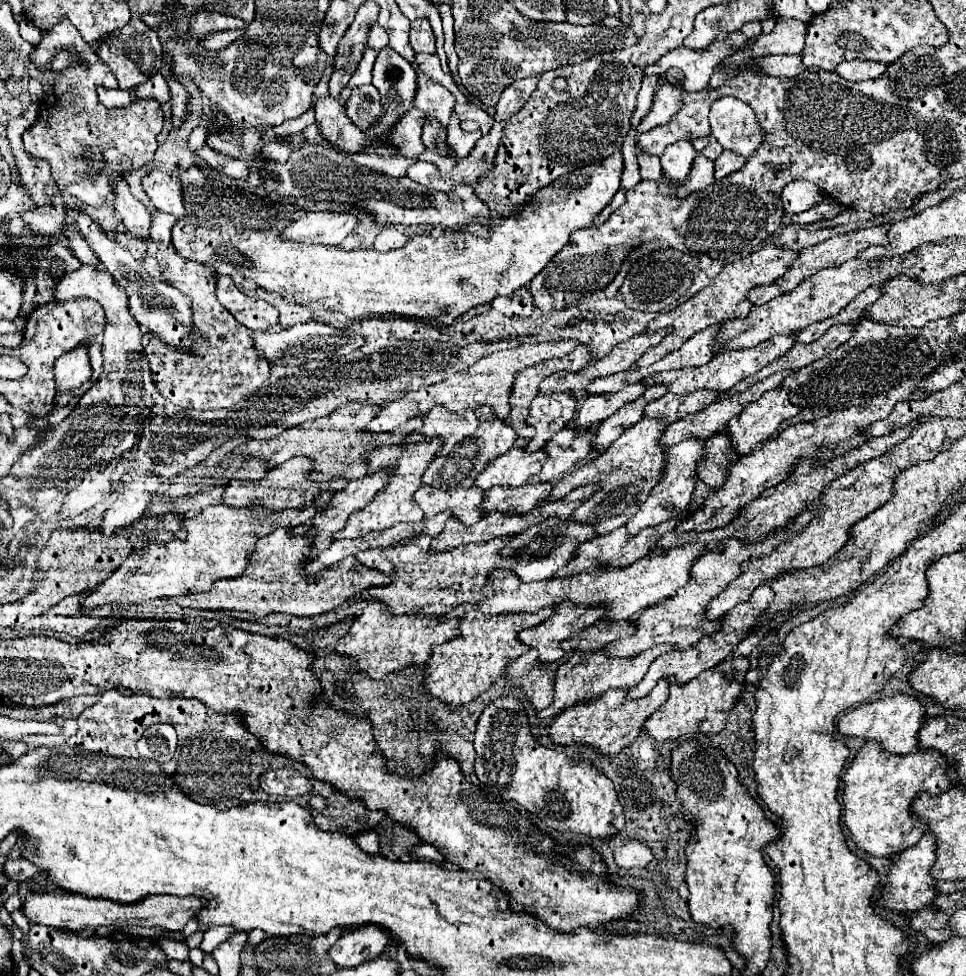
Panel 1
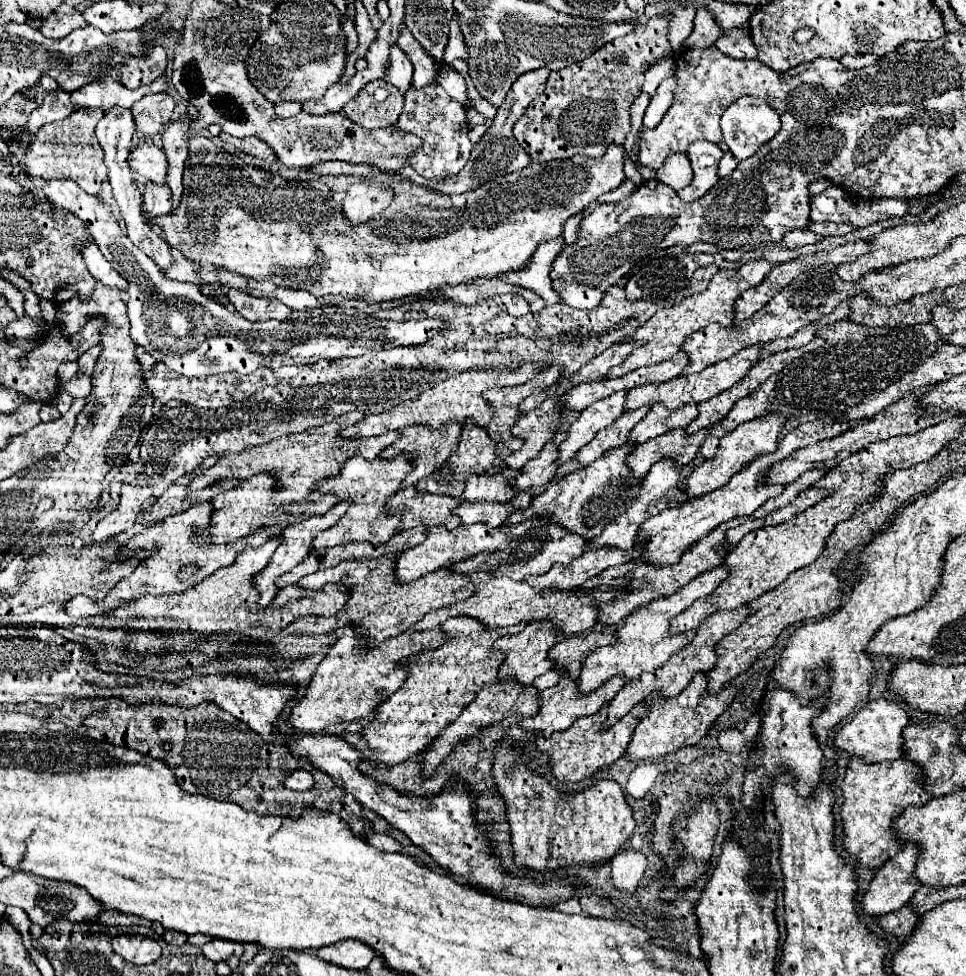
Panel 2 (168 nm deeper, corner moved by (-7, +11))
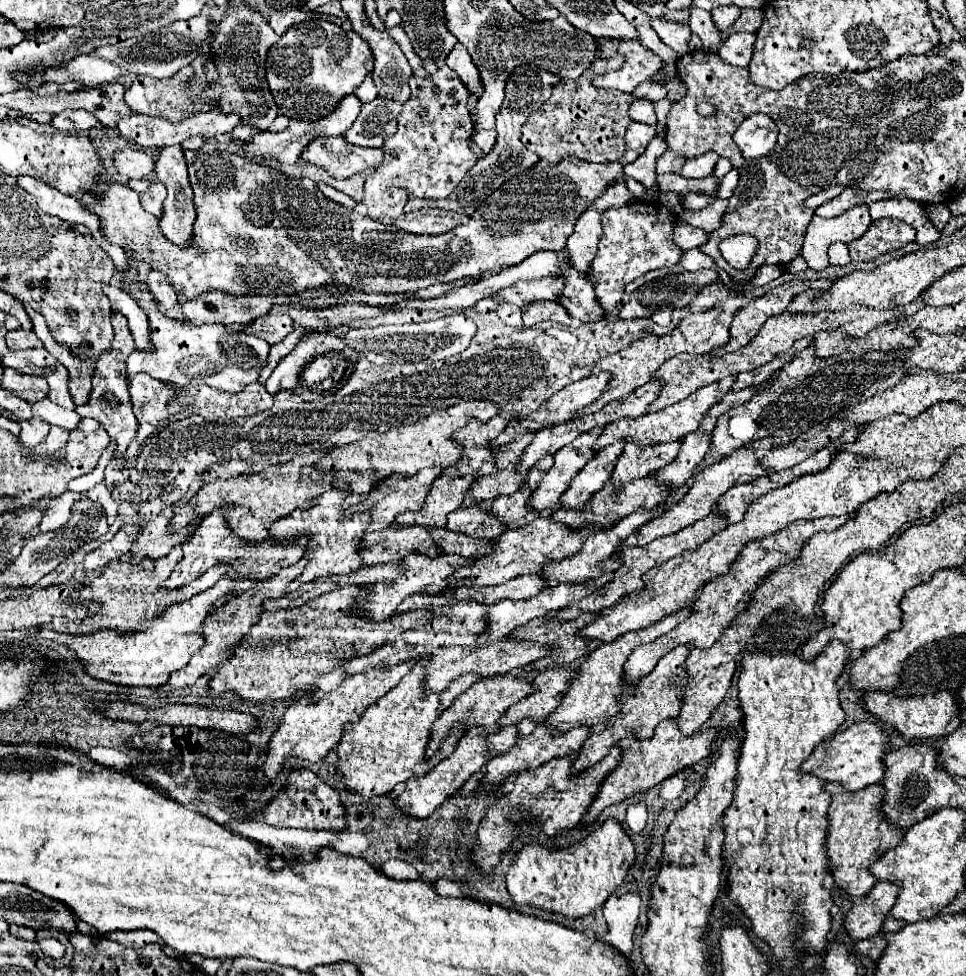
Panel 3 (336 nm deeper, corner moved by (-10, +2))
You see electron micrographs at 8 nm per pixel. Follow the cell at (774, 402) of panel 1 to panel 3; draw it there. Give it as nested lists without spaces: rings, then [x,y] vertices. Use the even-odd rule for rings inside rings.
[[[740,448],[740,450],[732,452],[728,458],[720,460],[720,462],[716,462],[716,464],[712,464],[712,466],[706,466],[706,468],[694,478],[692,488],[688,490],[688,494],[686,494],[678,504],[674,504],[670,510],[666,510],[660,518],[650,520],[648,524],[644,524],[638,532],[630,534],[630,536],[620,544],[618,552],[624,550],[624,548],[628,548],[628,546],[646,546],[646,544],[650,544],[652,540],[656,540],[656,538],[660,538],[660,536],[670,536],[670,534],[674,534],[674,532],[680,532],[682,528],[686,528],[686,526],[702,520],[702,518],[708,516],[710,512],[714,512],[716,500],[718,500],[726,490],[730,490],[732,486],[736,486],[736,484],[748,484],[748,482],[752,482],[752,480],[756,480],[756,478],[760,478],[760,476],[768,476],[768,474],[770,474],[770,472],[766,472],[764,468],[758,466],[758,458],[756,458],[754,450],[750,450],[750,448]]]

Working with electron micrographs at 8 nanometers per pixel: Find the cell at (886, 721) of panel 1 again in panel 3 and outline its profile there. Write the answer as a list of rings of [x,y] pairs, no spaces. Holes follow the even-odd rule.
[[[858,722],[844,732],[838,732],[834,738],[822,742],[810,758],[802,764],[804,774],[814,774],[824,782],[836,782],[848,792],[858,792],[870,784],[876,784],[884,776],[882,756],[886,754],[886,734],[878,724]]]

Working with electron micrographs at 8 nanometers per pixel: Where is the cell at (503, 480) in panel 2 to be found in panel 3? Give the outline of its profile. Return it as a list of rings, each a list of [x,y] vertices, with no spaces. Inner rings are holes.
[[[472,504],[472,508],[458,508],[456,512],[450,512],[446,528],[452,532],[464,532],[470,538],[494,540],[506,530],[506,524],[490,516],[486,510],[480,510],[480,504]]]

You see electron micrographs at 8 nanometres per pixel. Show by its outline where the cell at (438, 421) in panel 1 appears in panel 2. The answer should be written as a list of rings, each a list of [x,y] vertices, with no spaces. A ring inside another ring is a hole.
[[[449,421],[437,429],[429,425],[411,425],[401,431],[401,439],[395,445],[389,445],[385,451],[381,451],[385,457],[391,457],[399,451],[407,451],[407,455],[415,455],[415,471],[407,475],[403,481],[403,487],[415,485],[421,477],[433,473],[439,469],[451,453],[457,449],[457,443],[461,439],[463,425],[459,421]]]

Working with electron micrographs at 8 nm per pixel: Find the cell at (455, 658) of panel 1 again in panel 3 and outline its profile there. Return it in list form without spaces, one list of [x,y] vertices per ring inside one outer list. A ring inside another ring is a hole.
[[[414,664],[396,688],[392,688],[386,696],[378,700],[378,704],[370,706],[362,714],[358,724],[344,724],[344,734],[336,746],[336,768],[342,772],[342,784],[348,792],[358,794],[364,800],[390,794],[408,778],[428,774],[430,768],[434,768],[438,762],[450,756],[450,752],[454,752],[458,740],[462,738],[462,726],[454,728],[454,736],[450,736],[450,740],[442,744],[442,752],[438,752],[438,756],[424,756],[434,720],[446,708],[450,708],[470,684],[476,682],[474,676],[462,676],[462,680],[454,680],[454,684],[446,688],[446,692],[440,692],[438,696],[426,696],[426,700],[418,696],[418,680],[422,680],[422,664]]]

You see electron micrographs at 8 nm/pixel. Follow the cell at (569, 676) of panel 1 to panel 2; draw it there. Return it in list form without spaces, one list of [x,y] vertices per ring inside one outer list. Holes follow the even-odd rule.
[[[561,675],[561,679],[559,679],[557,685],[553,685],[553,687],[549,687],[549,689],[541,691],[541,709],[539,709],[539,713],[533,715],[533,717],[525,717],[525,719],[521,721],[521,727],[527,729],[527,731],[543,733],[545,737],[551,735],[553,731],[567,729],[567,727],[573,725],[573,721],[575,721],[577,717],[597,713],[599,707],[603,705],[603,701],[611,699],[619,689],[625,687],[625,683],[627,683],[627,679],[625,679],[623,675],[615,675],[615,677],[611,677],[607,683],[603,683],[603,687],[599,687],[599,689],[595,689],[595,691],[583,695],[583,693],[579,693],[579,683],[577,683],[577,679],[573,679],[571,675]]]

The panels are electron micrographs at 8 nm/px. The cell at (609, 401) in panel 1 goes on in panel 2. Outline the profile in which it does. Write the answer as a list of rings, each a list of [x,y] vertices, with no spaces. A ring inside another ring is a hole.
[[[617,391],[615,395],[609,395],[607,399],[595,401],[591,407],[587,407],[579,419],[569,427],[567,439],[559,445],[559,465],[569,461],[585,443],[589,443],[597,431],[611,425],[623,411],[625,411],[625,399],[627,391]]]

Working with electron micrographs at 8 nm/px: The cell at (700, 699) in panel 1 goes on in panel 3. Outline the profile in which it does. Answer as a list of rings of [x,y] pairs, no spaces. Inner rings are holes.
[[[676,718],[664,720],[662,724],[658,724],[658,728],[654,730],[654,736],[650,740],[634,740],[634,736],[630,736],[630,740],[622,740],[620,748],[622,748],[622,760],[618,762],[618,766],[606,776],[606,780],[600,782],[600,788],[592,800],[592,804],[588,806],[582,824],[590,826],[594,822],[598,822],[598,816],[602,814],[604,808],[624,802],[628,798],[632,798],[638,792],[646,792],[650,788],[654,788],[656,784],[660,784],[662,780],[674,776],[676,772],[690,768],[694,764],[698,764],[702,758],[706,758],[710,754],[710,746],[716,738],[716,730],[704,730],[700,734],[694,734],[690,738],[682,736],[678,732],[678,726],[674,724]]]

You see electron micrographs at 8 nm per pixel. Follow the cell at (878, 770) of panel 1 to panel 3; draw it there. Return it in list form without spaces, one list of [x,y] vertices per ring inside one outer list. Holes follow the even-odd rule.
[[[838,784],[826,786],[826,792],[832,796],[828,808],[828,830],[826,830],[826,852],[830,858],[830,872],[838,888],[842,888],[850,898],[862,898],[876,884],[868,868],[884,856],[884,852],[896,848],[904,830],[890,826],[882,820],[878,808],[884,798],[880,784],[872,784],[862,792],[842,792]]]

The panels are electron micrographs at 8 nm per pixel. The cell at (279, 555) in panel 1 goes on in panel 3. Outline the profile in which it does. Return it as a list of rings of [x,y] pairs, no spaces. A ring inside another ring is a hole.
[[[218,580],[212,588],[194,596],[192,600],[166,608],[166,612],[158,620],[154,620],[154,624],[148,626],[148,630],[136,632],[132,636],[114,636],[114,632],[110,634],[98,632],[94,636],[66,636],[54,632],[52,628],[42,628],[40,636],[50,642],[68,646],[74,652],[72,660],[78,662],[82,670],[96,680],[114,682],[128,688],[138,686],[158,688],[170,678],[172,672],[182,670],[192,658],[192,654],[196,654],[202,648],[202,636],[196,630],[200,630],[200,626],[208,618],[214,600],[230,592],[234,586],[236,586],[234,580]]]

